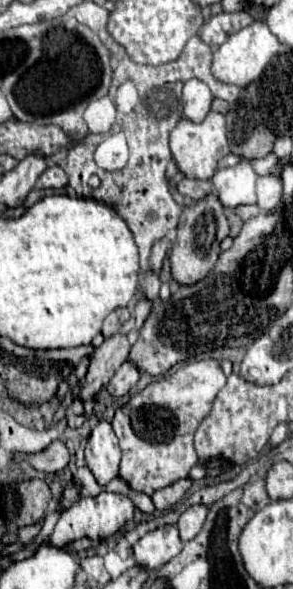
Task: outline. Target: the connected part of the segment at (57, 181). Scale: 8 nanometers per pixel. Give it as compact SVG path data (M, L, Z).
M49 166L39 178L39 188L65 188L65 186L67 174L59 166Z

